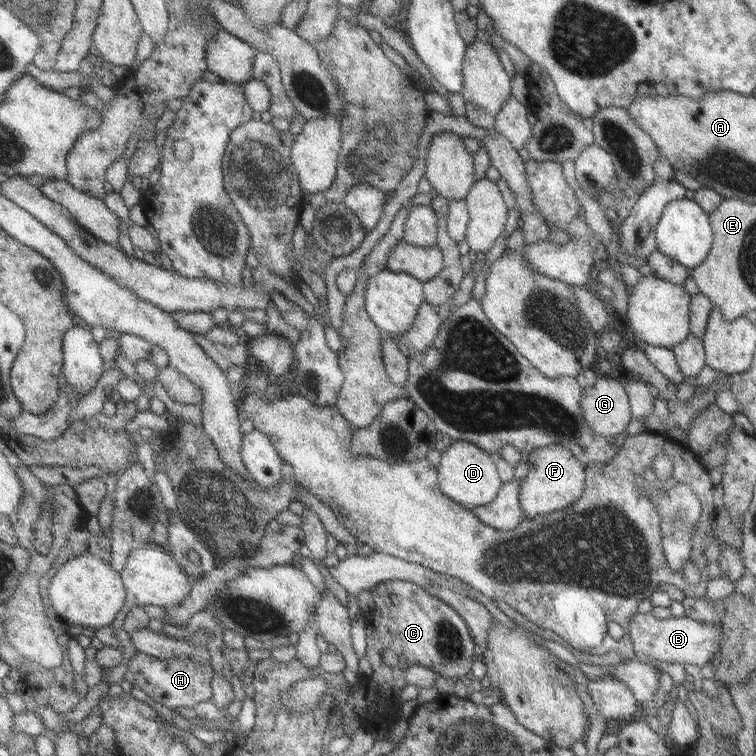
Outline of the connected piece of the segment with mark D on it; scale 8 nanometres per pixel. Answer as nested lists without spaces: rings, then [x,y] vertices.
[[[467,441],[451,442],[447,450],[440,453],[439,465],[435,470],[439,490],[467,510],[489,503],[502,484],[494,466],[494,457]]]

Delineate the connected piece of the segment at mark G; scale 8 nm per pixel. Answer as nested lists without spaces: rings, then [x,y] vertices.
[[[598,375],[593,386],[583,388],[578,408],[591,434],[601,438],[618,436],[631,421],[624,386],[614,376]]]

